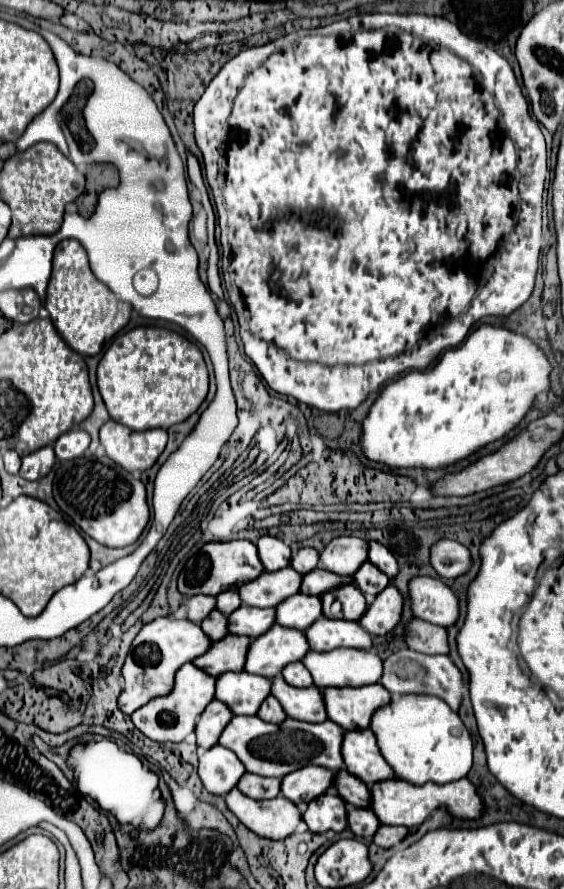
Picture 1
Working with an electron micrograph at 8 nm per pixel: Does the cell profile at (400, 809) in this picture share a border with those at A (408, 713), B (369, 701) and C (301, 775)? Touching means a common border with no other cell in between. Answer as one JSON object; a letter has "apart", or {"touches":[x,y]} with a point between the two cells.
{"A":{"touches":[430,781]},"B":"apart","C":"apart"}

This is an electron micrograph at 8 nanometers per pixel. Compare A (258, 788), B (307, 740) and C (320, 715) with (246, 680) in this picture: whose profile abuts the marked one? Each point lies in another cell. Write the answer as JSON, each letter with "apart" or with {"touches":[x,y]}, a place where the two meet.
{"A":"apart","B":{"touches":[245,715]},"C":{"touches":[271,686]}}

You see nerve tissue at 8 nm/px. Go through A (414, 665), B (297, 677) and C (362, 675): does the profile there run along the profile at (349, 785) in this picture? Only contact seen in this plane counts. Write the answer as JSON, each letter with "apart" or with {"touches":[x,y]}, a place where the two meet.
{"A":"apart","B":"apart","C":"apart"}

